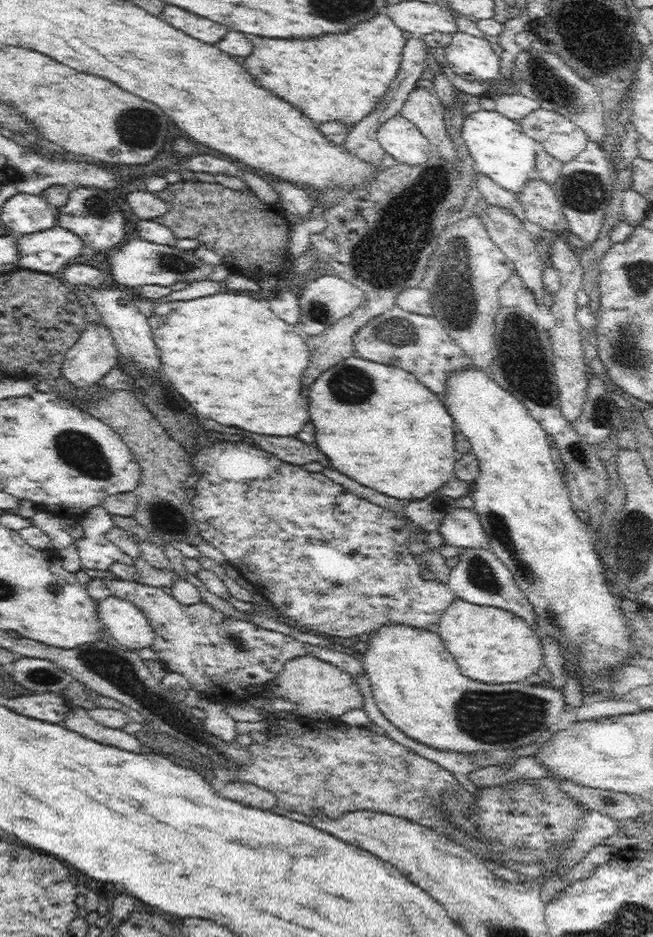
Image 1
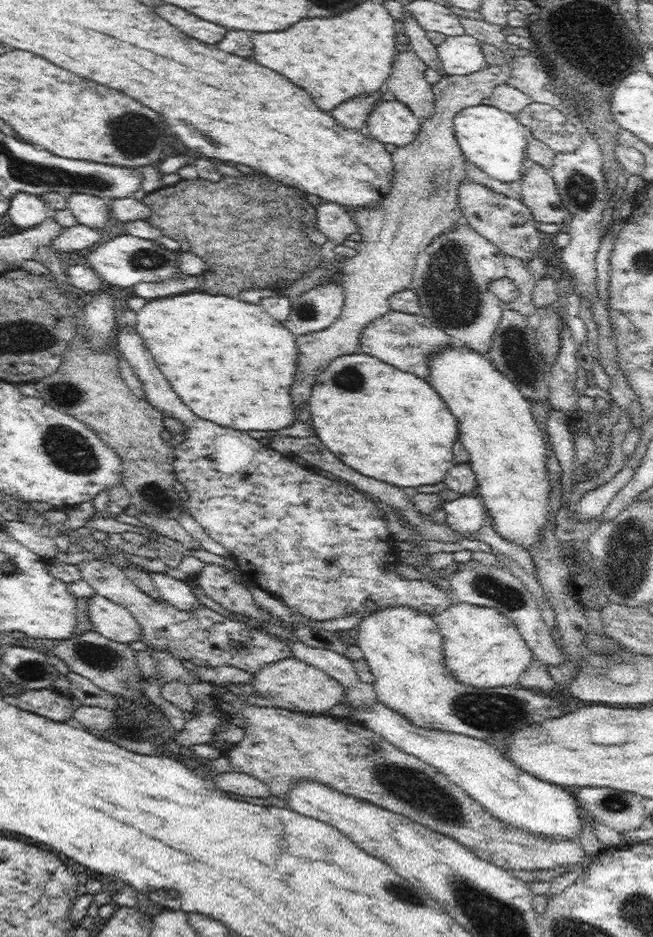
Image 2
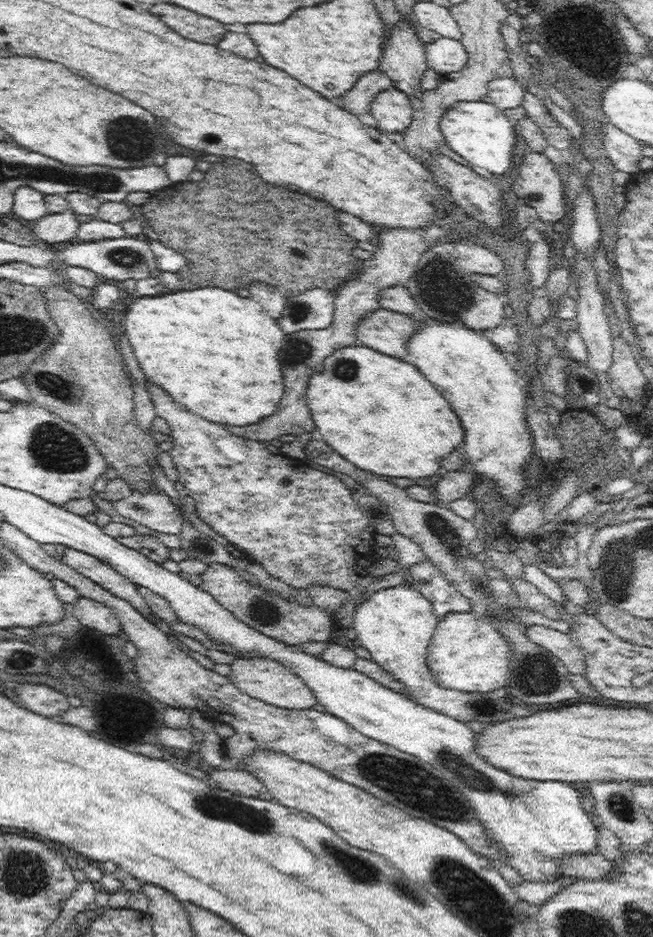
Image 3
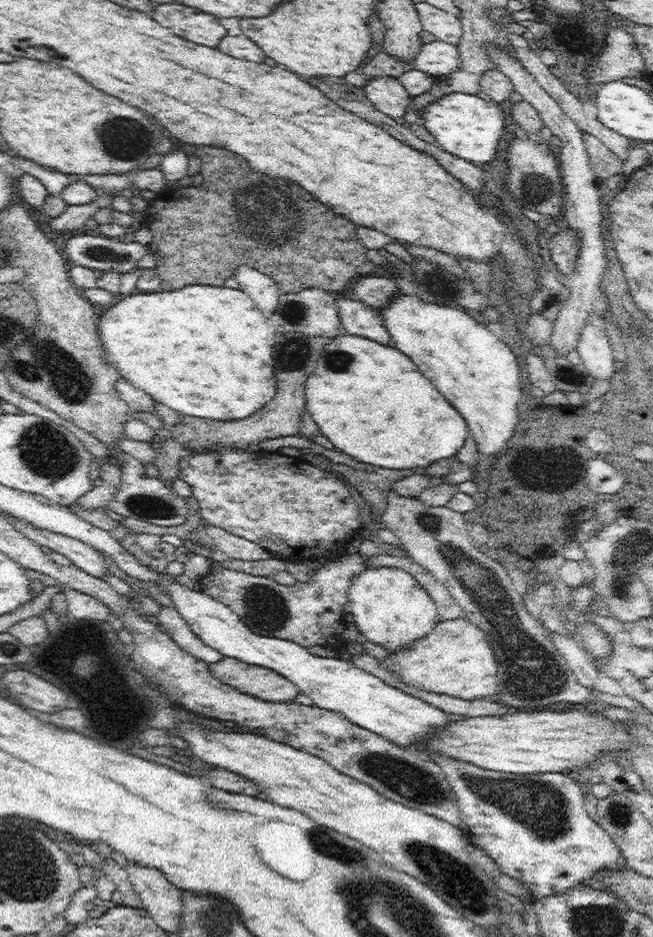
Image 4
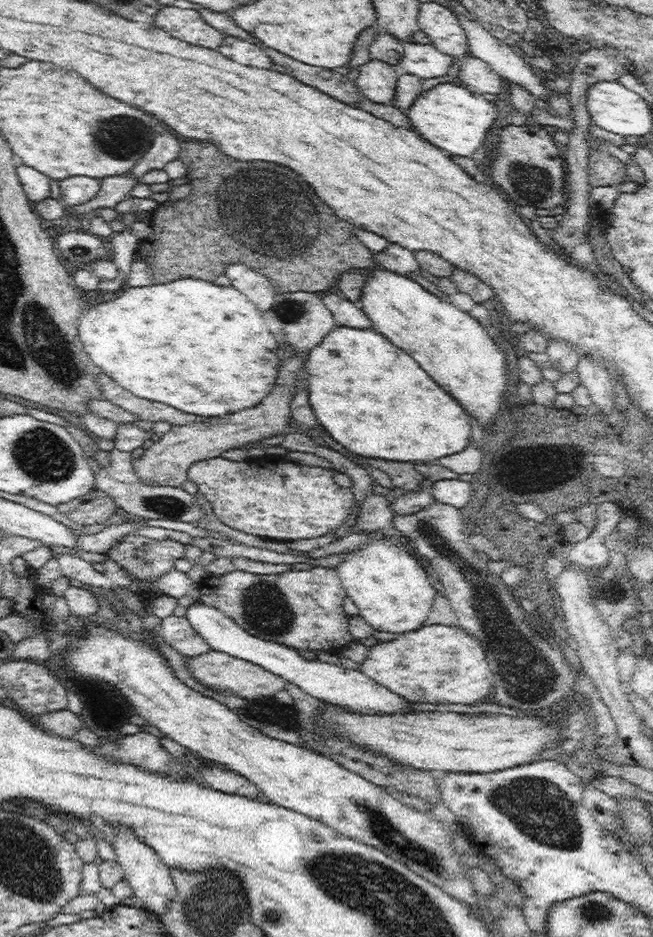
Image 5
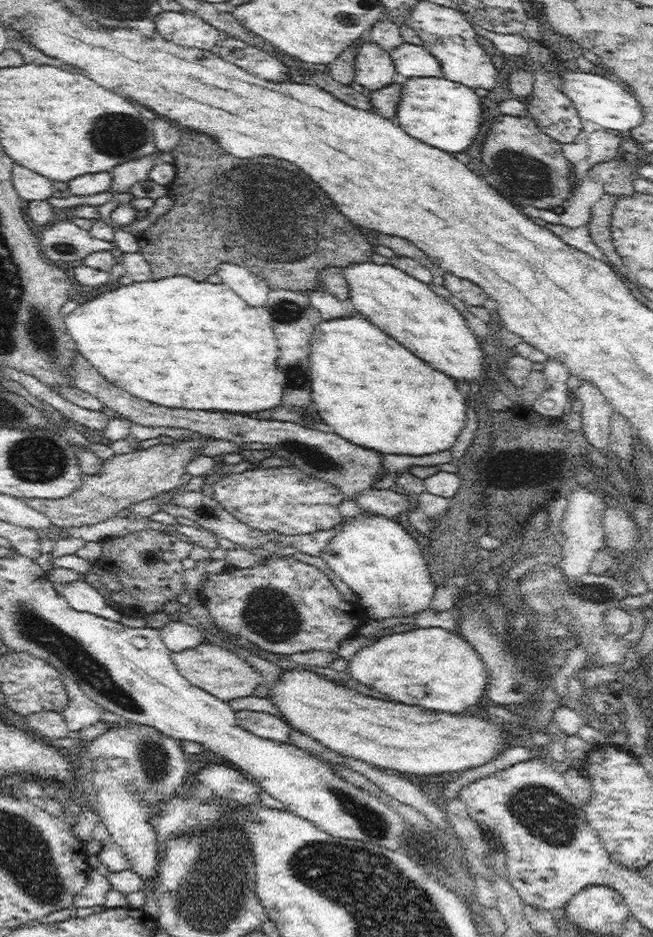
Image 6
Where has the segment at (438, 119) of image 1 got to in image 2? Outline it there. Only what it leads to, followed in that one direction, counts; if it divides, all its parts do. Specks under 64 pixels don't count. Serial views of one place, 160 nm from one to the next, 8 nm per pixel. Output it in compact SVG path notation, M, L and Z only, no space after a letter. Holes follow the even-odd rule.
M412 49L400 51L395 58L385 89L420 120L430 118L436 108L432 85L425 79L426 63Z

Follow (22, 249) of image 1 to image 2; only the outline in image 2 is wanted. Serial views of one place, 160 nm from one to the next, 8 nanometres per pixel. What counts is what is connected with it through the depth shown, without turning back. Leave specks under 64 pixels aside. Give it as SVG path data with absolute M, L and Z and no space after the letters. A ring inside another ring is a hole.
M80 225L65 228L50 242L50 247L58 251L77 252L84 248L96 245L103 232L90 226Z

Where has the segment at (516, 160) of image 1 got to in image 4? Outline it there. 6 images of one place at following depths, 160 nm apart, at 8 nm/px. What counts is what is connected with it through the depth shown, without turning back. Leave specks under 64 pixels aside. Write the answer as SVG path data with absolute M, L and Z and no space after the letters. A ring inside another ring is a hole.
M453 92L428 106L421 116L423 126L440 146L470 162L490 162L496 154L498 141L504 132L504 117L500 104L486 102L477 95Z

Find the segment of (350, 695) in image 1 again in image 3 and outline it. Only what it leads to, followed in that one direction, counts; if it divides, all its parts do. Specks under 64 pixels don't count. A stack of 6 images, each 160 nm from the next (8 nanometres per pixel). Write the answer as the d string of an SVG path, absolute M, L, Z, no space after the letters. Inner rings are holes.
M236 657L231 663L231 671L227 677L244 694L280 708L304 710L312 709L314 704L317 704L310 687L306 686L293 670L268 657Z

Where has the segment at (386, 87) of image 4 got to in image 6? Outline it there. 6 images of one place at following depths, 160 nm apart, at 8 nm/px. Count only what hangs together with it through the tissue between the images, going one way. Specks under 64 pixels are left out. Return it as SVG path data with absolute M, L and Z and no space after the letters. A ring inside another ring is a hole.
M374 41L364 42L355 56L355 86L367 93L392 82L395 73L391 53Z

